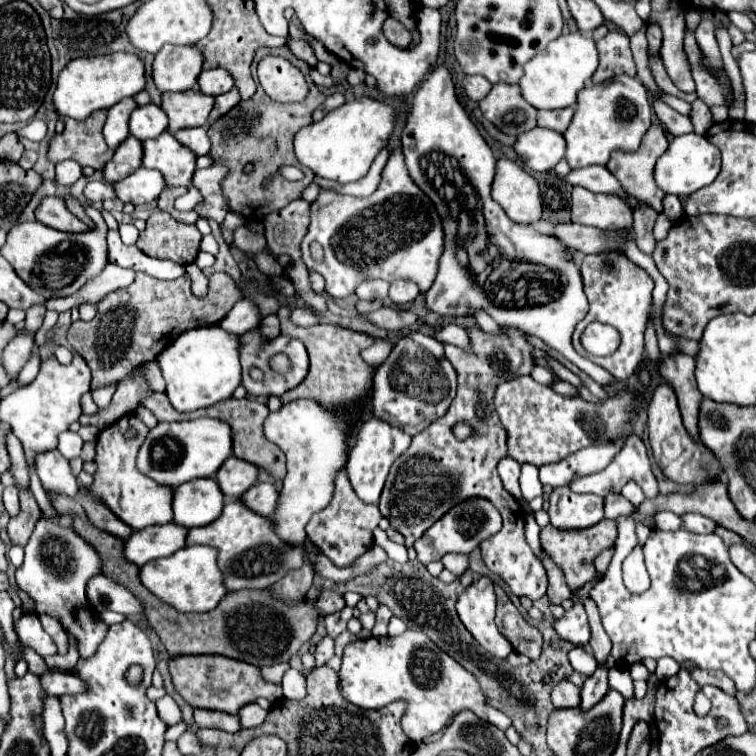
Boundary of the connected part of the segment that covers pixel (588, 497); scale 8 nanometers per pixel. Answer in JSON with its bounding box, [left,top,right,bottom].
[550,486,604,530]

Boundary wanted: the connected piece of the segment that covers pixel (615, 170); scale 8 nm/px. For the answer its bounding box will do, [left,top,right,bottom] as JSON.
[606,126,668,210]

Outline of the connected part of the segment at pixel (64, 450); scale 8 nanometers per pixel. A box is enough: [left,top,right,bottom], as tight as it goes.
[58,432,82,460]

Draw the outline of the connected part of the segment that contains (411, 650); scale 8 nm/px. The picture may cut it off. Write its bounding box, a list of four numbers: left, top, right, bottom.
[340,630,512,742]

